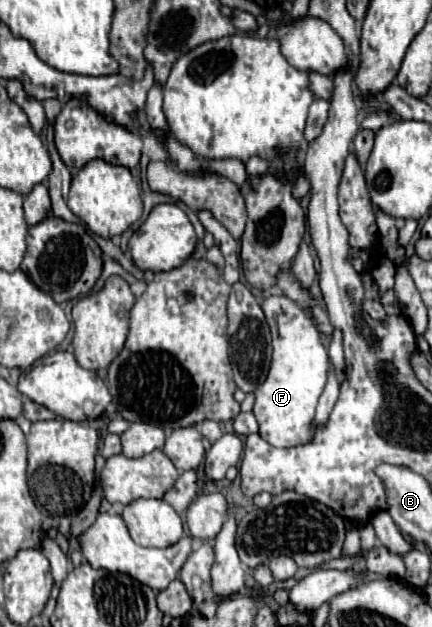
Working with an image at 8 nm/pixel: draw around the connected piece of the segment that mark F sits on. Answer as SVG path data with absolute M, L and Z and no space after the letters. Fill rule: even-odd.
M270 295L262 309L272 331L272 363L266 381L254 391L254 415L260 425L260 435L274 447L294 447L312 439L314 411L318 397L324 391L330 369L328 351L322 345L318 331L306 311L286 295Z

